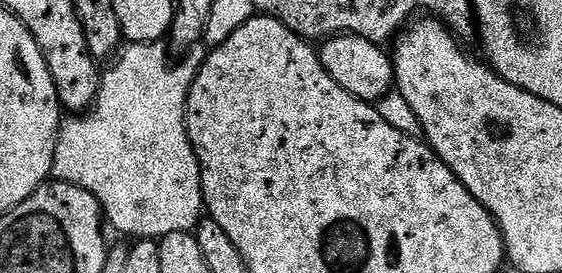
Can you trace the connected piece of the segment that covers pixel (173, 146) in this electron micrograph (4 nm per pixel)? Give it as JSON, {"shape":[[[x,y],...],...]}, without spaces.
{"shape":[[[134,42],[126,45],[120,51],[119,57],[112,63],[109,71],[101,74],[101,86],[97,89],[97,100],[91,107],[91,112],[84,116],[73,116],[70,120],[62,121],[61,130],[57,134],[57,147],[55,148],[55,160],[53,161],[52,177],[59,182],[70,182],[95,196],[99,200],[104,217],[121,234],[130,234],[133,240],[160,240],[166,238],[171,232],[189,232],[196,227],[203,217],[203,199],[201,197],[201,162],[197,159],[197,151],[194,150],[189,133],[185,127],[185,105],[191,84],[199,72],[199,68],[205,62],[207,50],[204,45],[191,48],[174,66],[165,63],[167,50],[161,42]]]}

